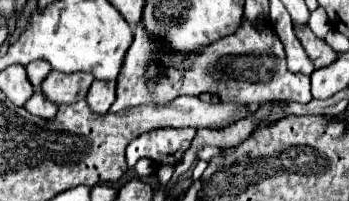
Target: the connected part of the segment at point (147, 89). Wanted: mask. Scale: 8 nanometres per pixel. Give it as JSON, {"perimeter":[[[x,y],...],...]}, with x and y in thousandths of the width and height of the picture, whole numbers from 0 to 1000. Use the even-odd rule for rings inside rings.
{"perimeter":[[[693,95],[682,164],[688,184],[642,184],[602,234],[533,284],[493,274],[464,204],[447,204],[418,154],[418,134],[395,114],[384,144],[384,204],[372,254],[361,254],[350,353],[338,373],[338,473],[315,552],[338,562],[401,512],[481,512],[516,473],[573,463],[625,473],[636,512],[688,512],[711,532],[705,572],[722,572],[739,532],[779,502],[894,502],[888,383],[825,353],[814,234],[779,124],[762,124],[745,154],[722,134],[711,95]],[[430,313],[453,323],[447,403],[418,383],[418,333],[430,333]]]}

